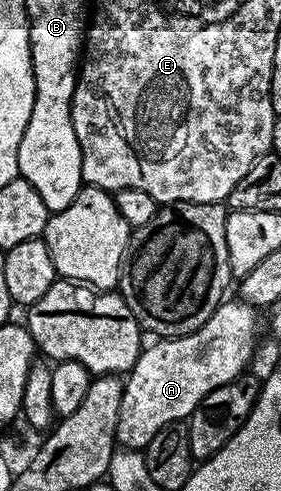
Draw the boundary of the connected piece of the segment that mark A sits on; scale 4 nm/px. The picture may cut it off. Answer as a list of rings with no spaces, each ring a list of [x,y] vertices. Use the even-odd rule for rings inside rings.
[[[225,299],[194,333],[146,344],[124,378],[125,390],[117,424],[118,446],[143,451],[173,421],[185,421],[215,387],[223,387],[246,372],[257,345],[257,313],[240,299]]]

